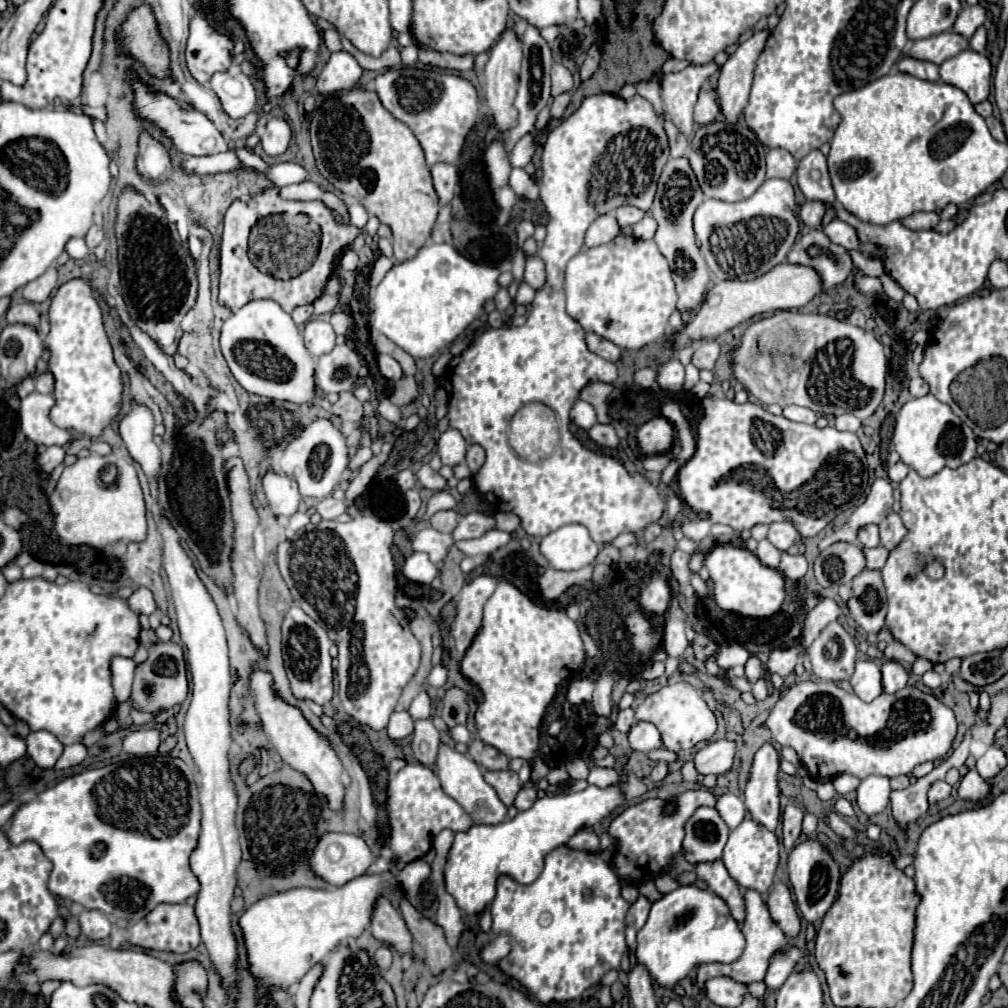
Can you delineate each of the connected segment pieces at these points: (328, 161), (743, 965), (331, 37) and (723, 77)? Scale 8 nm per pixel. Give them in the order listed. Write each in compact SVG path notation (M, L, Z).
M354 87L350 91L342 91L326 97L326 101L322 101L322 105L316 107L316 111L312 111L310 139L312 139L312 151L314 151L318 171L338 191L356 197L368 209L370 215L376 215L382 223L386 223L392 229L394 259L406 261L406 257L414 257L414 253L428 241L440 209L438 195L434 193L434 185L430 181L430 169L424 161L422 147L414 137L414 133L384 109L384 105L380 103L374 91Z
M750 889L744 891L744 897L746 897L746 919L742 923L742 933L746 937L746 949L744 949L744 955L734 963L734 965L702 965L702 969L698 969L698 975L696 975L696 985L700 989L704 989L704 984L708 979L712 977L730 977L738 983L754 983L754 981L764 981L766 977L766 971L768 971L768 963L772 959L774 953L782 951L786 945L788 945L788 939L786 935L782 933L782 929L778 929L778 925L774 925L760 893L754 893Z
M330 29L330 31L322 31L322 43L328 47L328 51L338 51L338 49L342 49L338 33L332 31L332 29Z
M756 31L748 41L740 43L740 47L720 69L716 91L720 109L724 113L724 121L728 125L734 125L738 121L748 103L754 65L764 49L766 39L768 31Z

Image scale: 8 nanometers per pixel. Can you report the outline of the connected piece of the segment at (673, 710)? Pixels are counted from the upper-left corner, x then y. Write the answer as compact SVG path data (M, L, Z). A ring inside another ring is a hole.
M684 681L666 685L658 693L646 697L646 701L636 709L636 719L656 725L666 749L670 751L692 749L694 745L708 741L716 731L716 717L704 703L702 693Z

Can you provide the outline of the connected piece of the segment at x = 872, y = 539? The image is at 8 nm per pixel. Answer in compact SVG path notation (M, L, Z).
M866 525L858 531L858 539L864 547L878 547L880 537L878 537L878 525Z

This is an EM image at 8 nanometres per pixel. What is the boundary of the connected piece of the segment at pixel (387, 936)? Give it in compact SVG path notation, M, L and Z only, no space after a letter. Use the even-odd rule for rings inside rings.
M384 897L378 899L376 911L372 915L370 931L382 943L394 947L402 957L414 953L414 949L412 949L412 935L410 935L406 923L404 923L400 911Z

